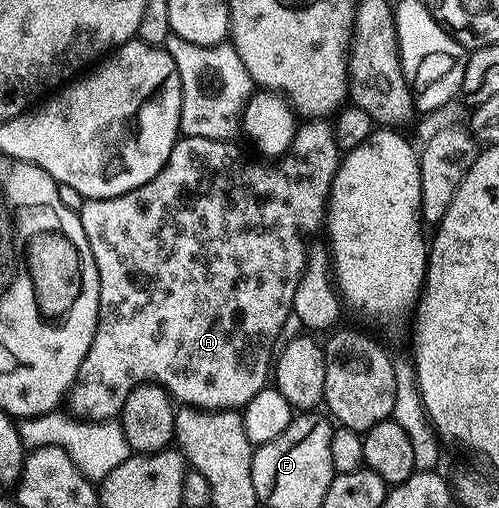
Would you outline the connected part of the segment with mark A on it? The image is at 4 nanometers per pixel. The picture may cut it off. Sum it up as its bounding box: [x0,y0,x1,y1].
[67,119,343,420]

